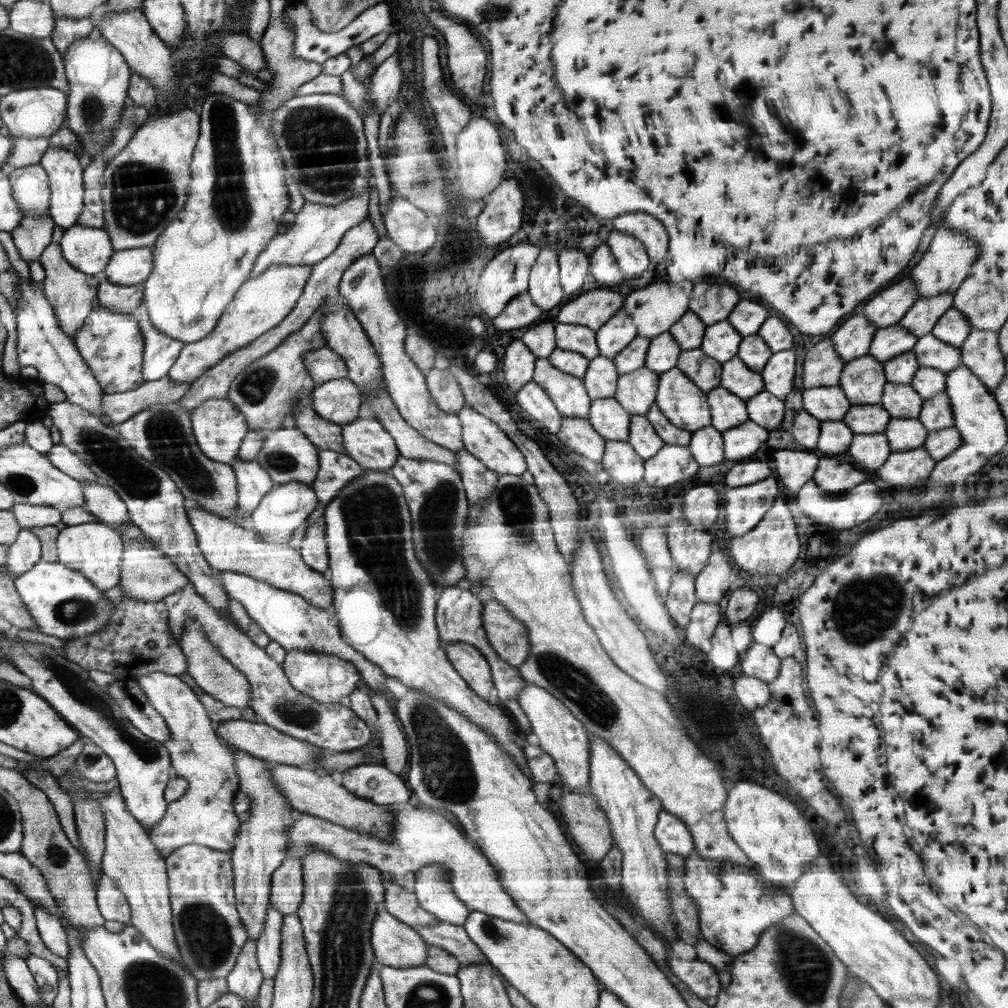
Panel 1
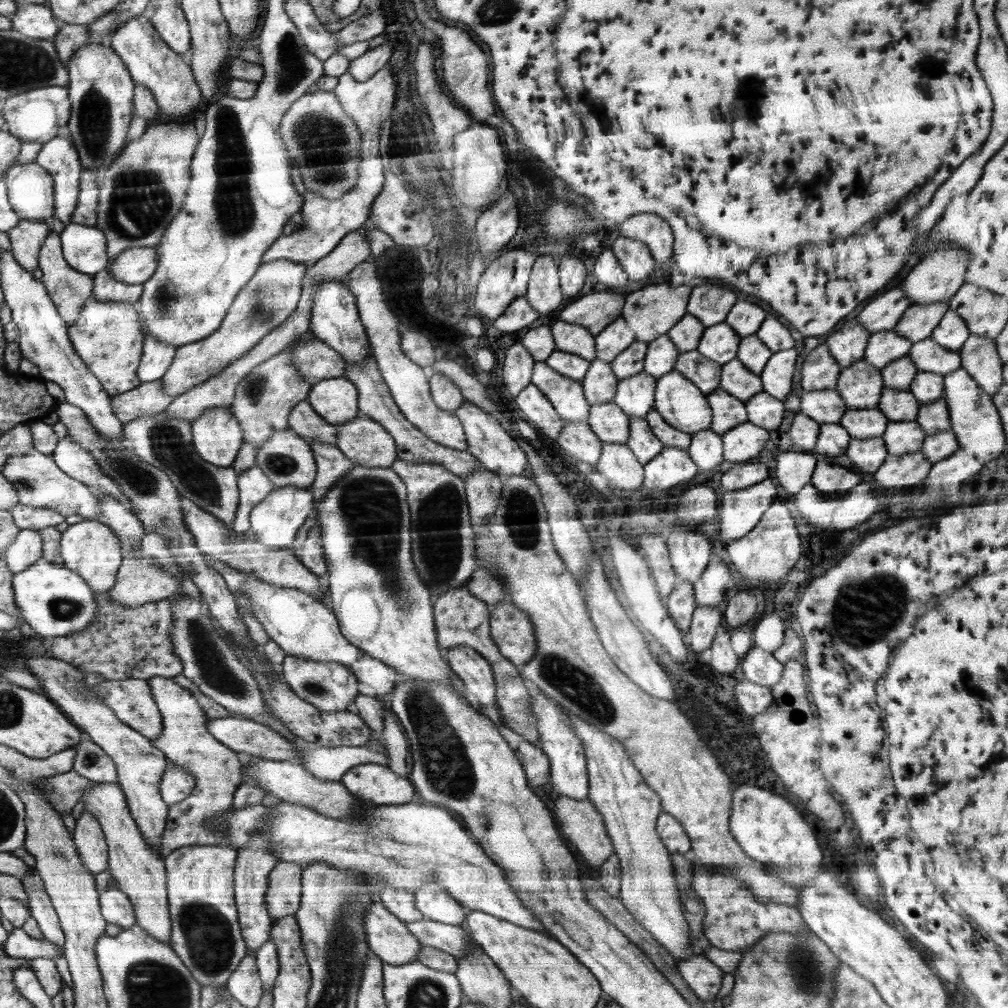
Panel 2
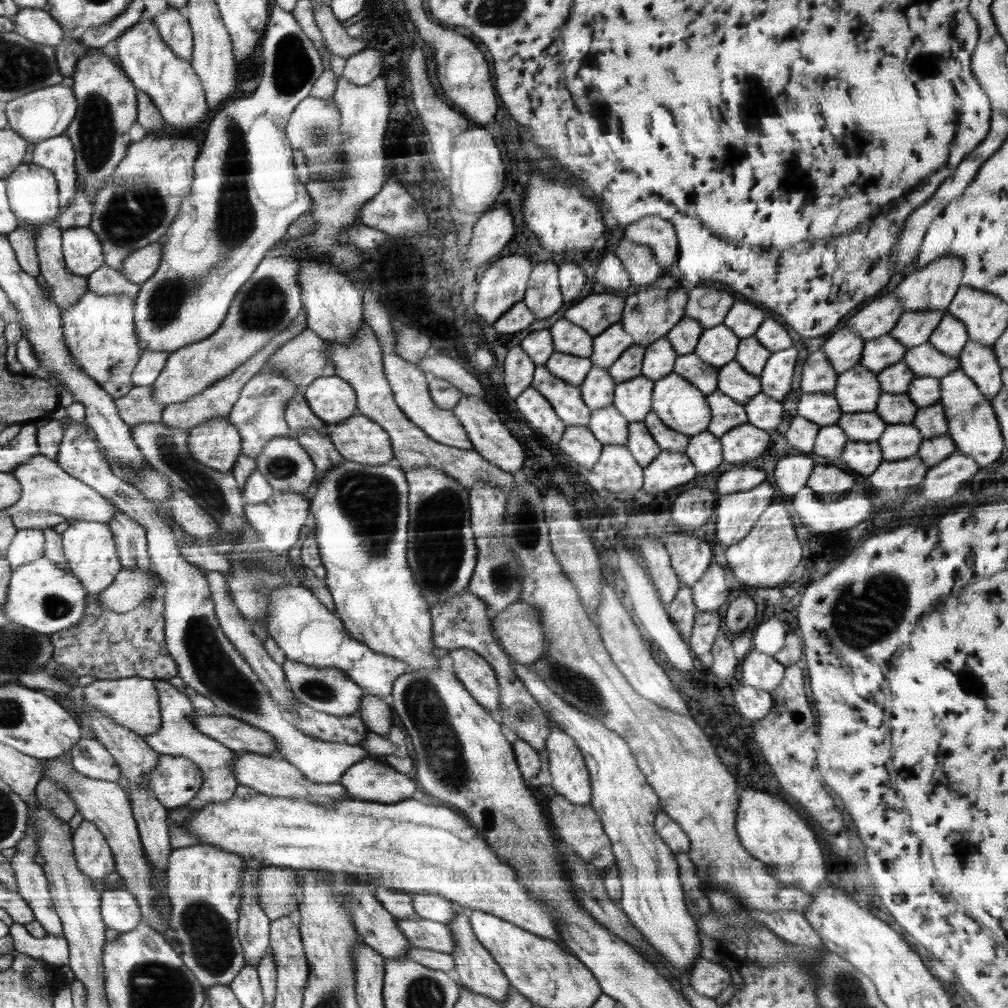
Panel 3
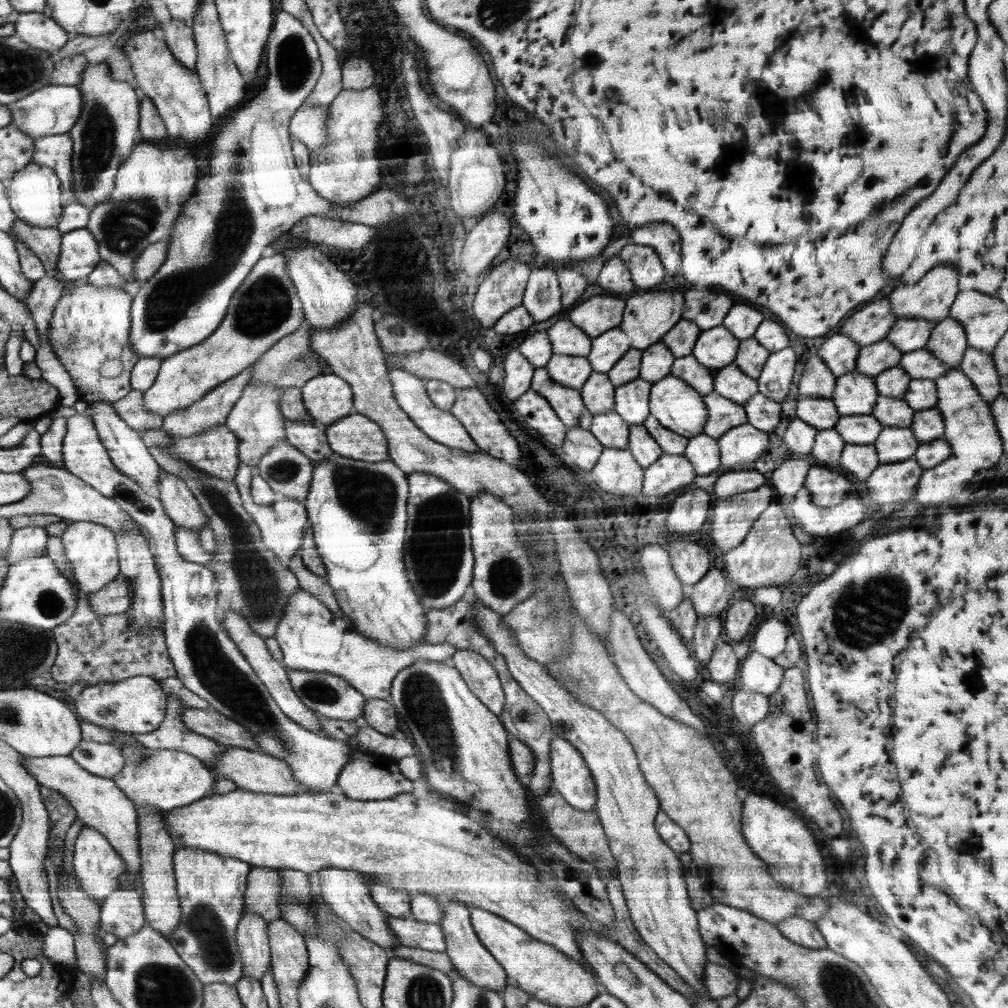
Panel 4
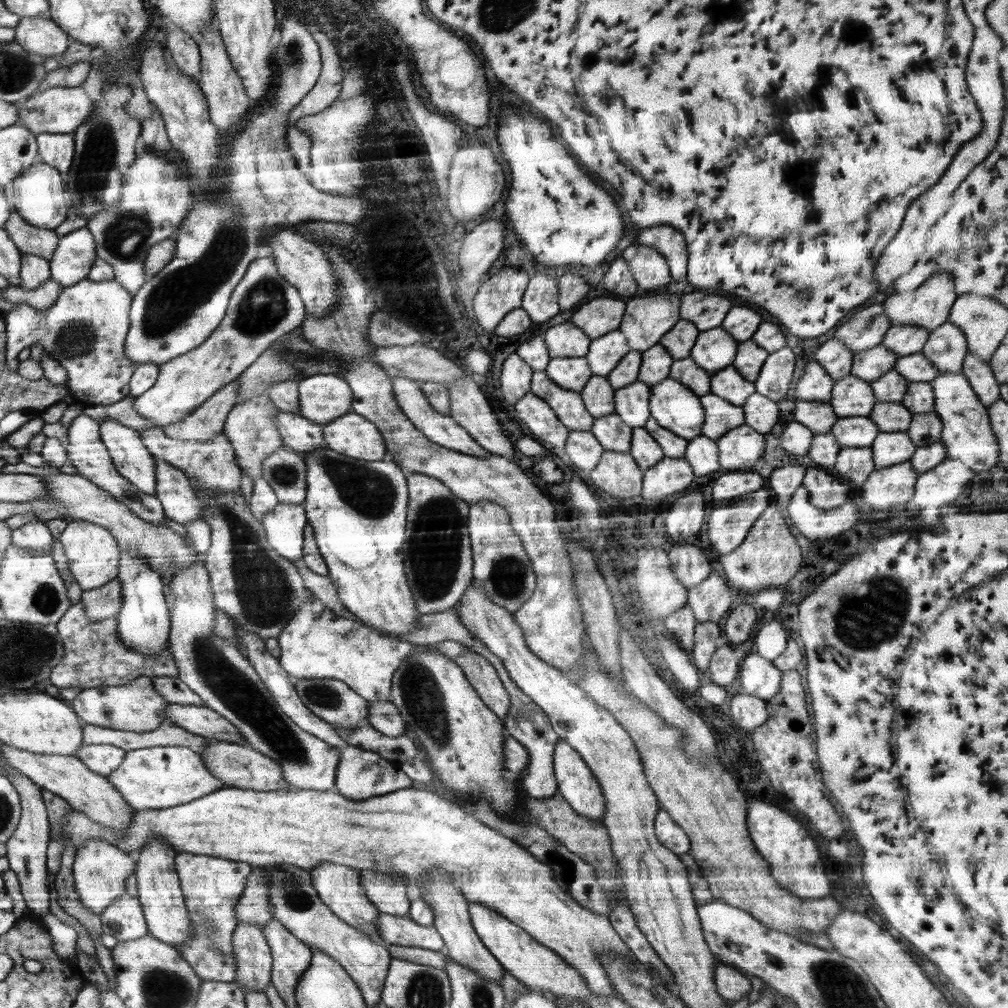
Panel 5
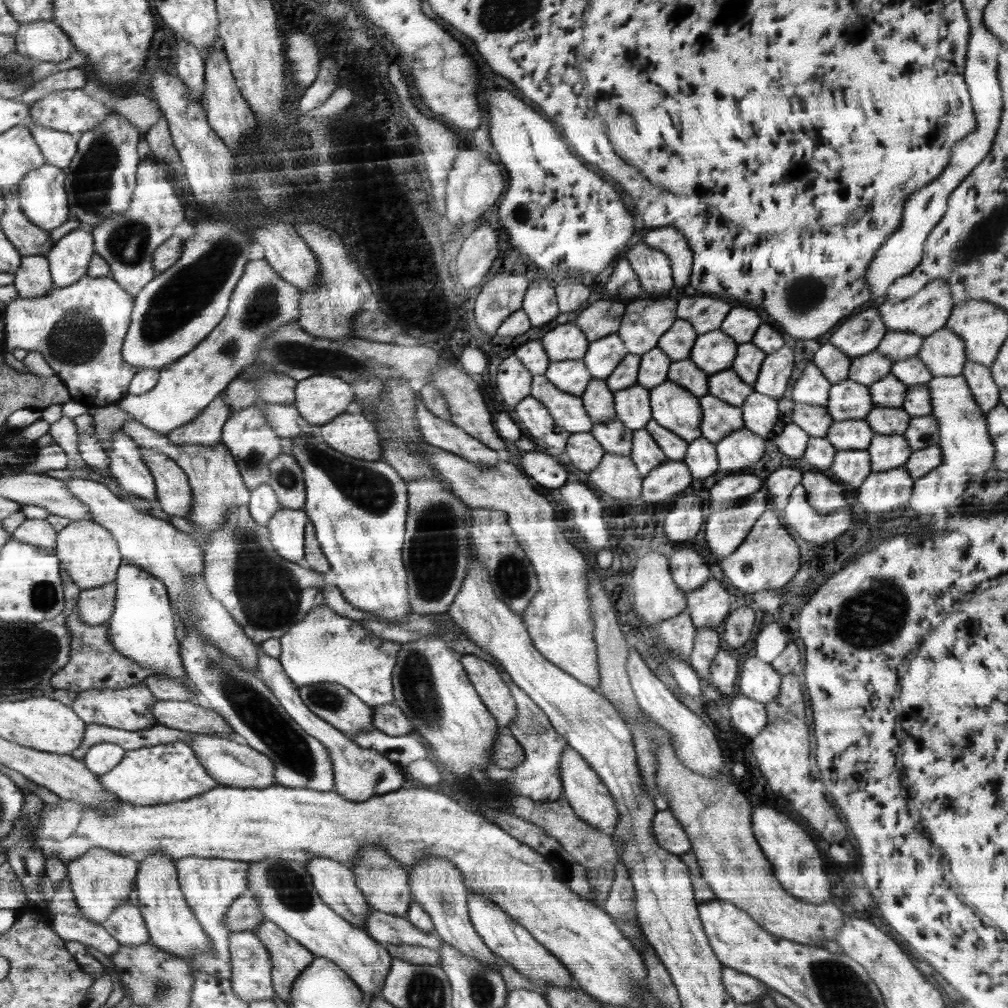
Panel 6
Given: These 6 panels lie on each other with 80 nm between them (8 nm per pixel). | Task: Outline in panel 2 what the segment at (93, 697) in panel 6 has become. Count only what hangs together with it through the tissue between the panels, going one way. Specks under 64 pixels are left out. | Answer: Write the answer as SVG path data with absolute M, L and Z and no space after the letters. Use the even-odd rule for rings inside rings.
M133 677L107 679L92 689L115 711L121 721L135 728L141 735L154 739L163 733L163 718L146 680Z

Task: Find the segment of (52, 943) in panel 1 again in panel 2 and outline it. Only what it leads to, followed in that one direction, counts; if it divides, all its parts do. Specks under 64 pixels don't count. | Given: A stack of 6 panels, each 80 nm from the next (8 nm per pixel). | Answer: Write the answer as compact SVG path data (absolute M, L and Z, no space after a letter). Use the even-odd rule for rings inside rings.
M31 869L21 883L31 917L37 922L43 940L49 940L60 950L65 950L65 936L51 899L44 891L44 882L40 879L40 875L35 869Z

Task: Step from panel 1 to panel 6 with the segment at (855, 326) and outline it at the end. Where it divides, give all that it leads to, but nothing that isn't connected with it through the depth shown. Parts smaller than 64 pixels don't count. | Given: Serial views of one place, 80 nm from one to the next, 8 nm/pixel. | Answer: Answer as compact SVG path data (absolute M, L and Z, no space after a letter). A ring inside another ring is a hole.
M824 344L818 352L814 353L812 362L832 385L848 379L851 358L847 357L833 344Z

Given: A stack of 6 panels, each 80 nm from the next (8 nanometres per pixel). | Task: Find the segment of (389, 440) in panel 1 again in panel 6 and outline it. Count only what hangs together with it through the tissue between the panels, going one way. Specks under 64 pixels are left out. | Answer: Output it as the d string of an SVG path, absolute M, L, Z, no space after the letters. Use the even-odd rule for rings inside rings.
M357 411L340 414L335 420L318 427L323 441L348 456L378 461L384 454L375 424Z

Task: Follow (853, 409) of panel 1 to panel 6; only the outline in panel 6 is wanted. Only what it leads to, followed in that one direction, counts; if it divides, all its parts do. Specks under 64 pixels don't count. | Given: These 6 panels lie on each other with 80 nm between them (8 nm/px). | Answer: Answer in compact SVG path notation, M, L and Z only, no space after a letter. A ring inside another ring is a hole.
M848 419L833 421L825 437L837 451L864 450L870 446L873 435L865 419Z

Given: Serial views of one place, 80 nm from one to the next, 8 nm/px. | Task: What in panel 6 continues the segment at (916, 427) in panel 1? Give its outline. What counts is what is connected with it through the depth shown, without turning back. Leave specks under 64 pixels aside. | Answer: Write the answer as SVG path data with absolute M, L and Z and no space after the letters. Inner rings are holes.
M873 435L867 451L875 473L904 466L913 453L903 435Z

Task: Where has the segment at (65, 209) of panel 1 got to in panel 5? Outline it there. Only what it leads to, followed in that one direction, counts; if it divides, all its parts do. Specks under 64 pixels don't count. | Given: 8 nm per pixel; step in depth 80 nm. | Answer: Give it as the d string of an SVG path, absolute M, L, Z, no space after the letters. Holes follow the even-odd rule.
M41 132L38 135L39 162L56 167L67 182L67 174L74 160L74 134Z

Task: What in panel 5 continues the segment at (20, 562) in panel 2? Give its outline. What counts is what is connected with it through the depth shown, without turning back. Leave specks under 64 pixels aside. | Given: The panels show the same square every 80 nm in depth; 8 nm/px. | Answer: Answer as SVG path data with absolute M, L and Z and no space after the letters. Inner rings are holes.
M33 520L11 532L11 544L14 547L32 552L50 552L54 539L50 529L40 520Z

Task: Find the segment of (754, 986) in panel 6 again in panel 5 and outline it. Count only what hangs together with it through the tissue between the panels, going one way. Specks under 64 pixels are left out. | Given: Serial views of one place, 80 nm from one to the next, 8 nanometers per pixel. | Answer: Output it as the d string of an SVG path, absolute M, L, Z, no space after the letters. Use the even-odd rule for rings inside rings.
M716 964L714 976L716 992L726 1000L739 1001L750 993L754 982L728 964Z

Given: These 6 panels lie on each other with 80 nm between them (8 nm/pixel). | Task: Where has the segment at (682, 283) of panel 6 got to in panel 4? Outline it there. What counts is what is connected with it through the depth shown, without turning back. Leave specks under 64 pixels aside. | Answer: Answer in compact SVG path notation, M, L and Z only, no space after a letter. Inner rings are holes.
M648 222L644 226L633 228L629 242L637 245L651 246L662 260L662 266L666 269L669 278L680 274L681 242L678 232L660 222Z

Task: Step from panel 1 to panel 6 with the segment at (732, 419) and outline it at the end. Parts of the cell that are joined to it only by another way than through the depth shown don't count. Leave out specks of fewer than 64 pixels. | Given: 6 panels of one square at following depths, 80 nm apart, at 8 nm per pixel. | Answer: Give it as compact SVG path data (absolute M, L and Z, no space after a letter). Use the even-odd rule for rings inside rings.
M708 393L699 398L702 410L701 436L717 443L727 434L744 427L743 412L740 407L732 406Z

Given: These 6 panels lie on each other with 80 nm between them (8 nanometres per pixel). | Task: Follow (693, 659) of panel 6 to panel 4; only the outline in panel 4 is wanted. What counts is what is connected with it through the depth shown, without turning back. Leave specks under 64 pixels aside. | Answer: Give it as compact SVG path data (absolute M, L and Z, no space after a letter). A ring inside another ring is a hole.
M718 616L697 617L689 647L692 655L698 658L698 662L708 662L711 659L713 650L720 639L720 632L722 632L722 624Z

